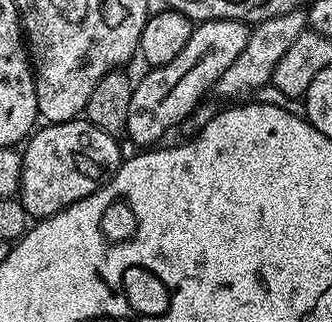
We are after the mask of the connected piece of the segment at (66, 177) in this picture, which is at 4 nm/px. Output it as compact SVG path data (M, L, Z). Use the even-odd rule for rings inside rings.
M83 117L70 119L64 123L47 123L40 126L26 140L21 151L23 168L17 197L28 216L35 221L47 219L50 215L56 215L58 211L64 211L66 207L71 207L77 201L89 197L98 187L104 187L115 176L115 171L120 165L119 142L116 136L97 129L97 125L87 122Z

